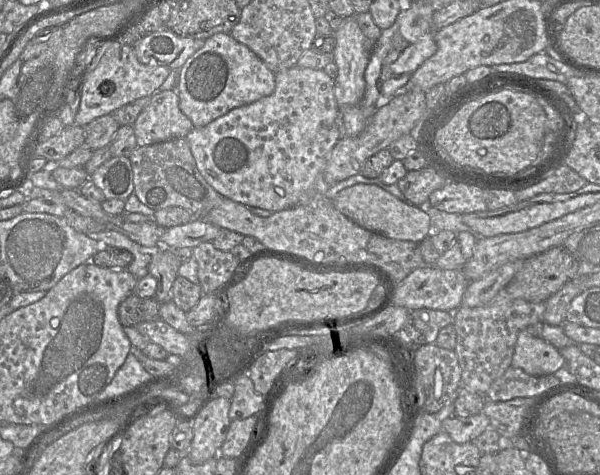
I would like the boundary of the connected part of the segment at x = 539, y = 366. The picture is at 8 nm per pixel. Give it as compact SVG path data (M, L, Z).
M523 329L517 336L511 366L532 376L552 375L565 366L565 359L555 346Z

